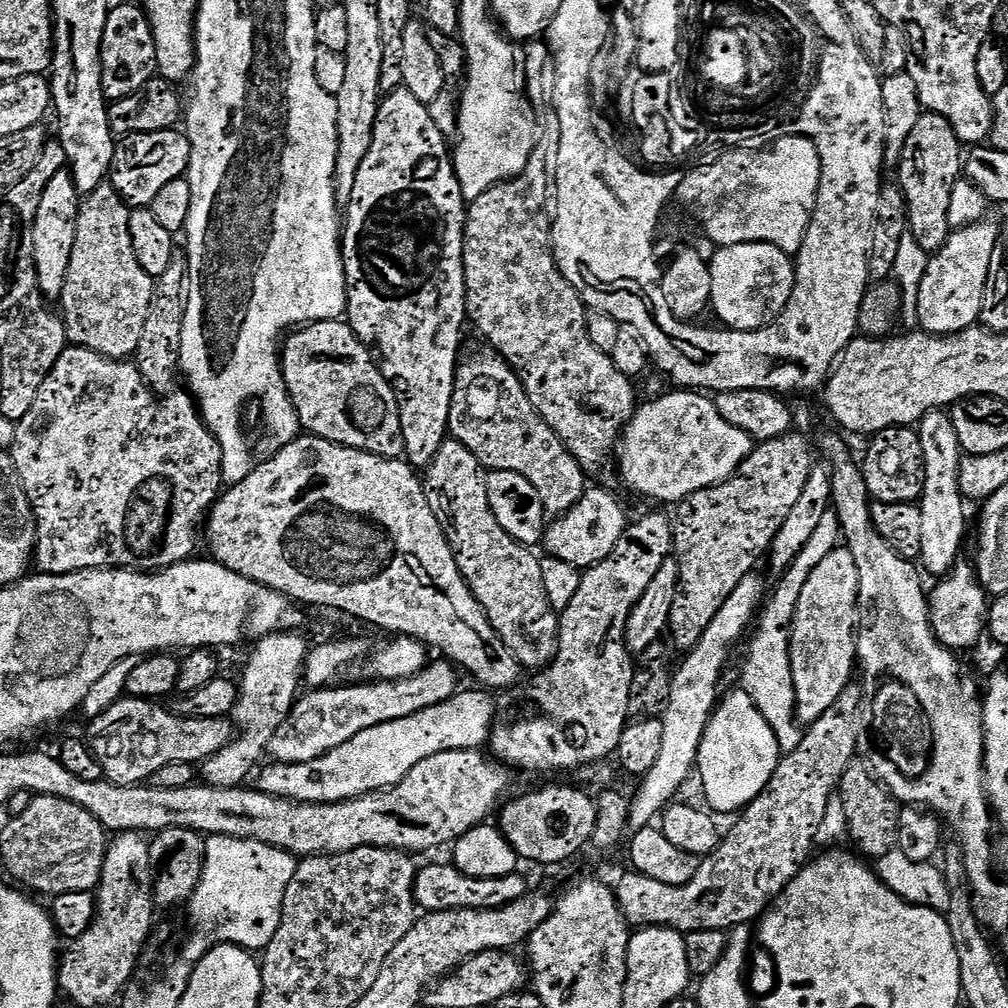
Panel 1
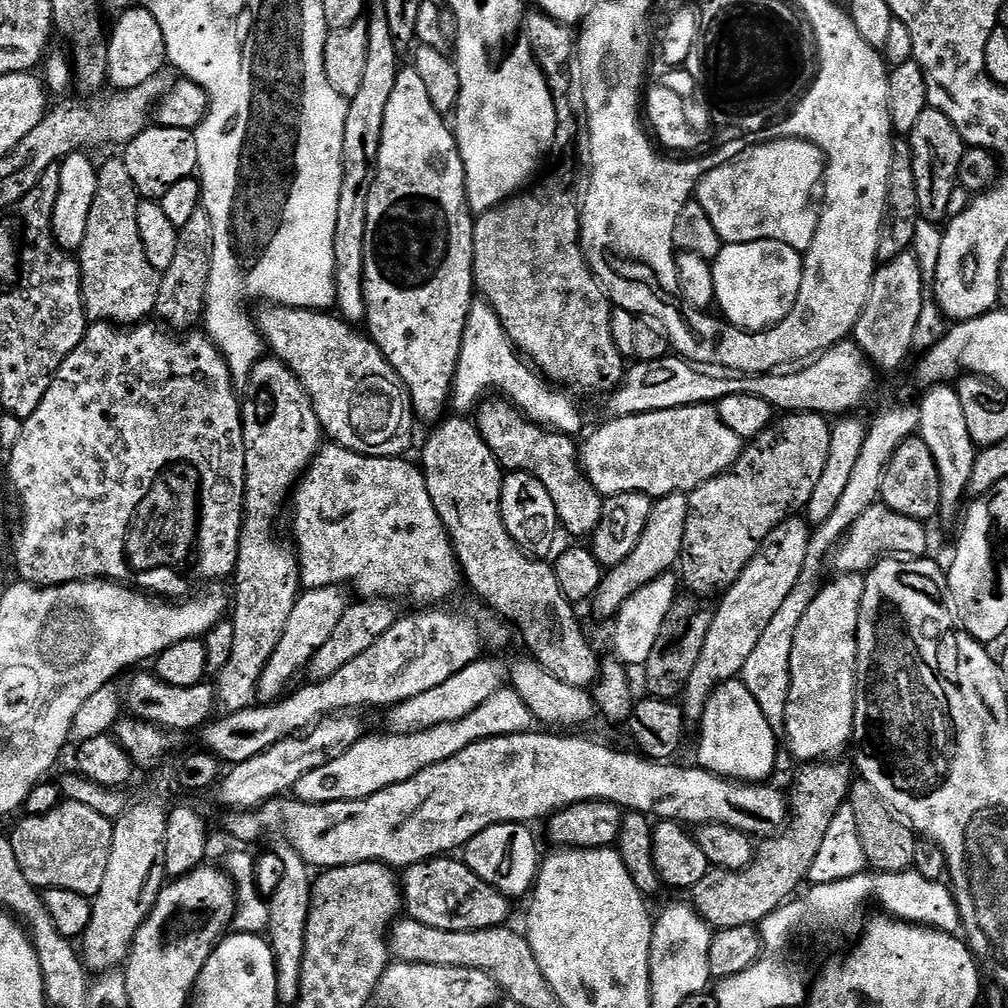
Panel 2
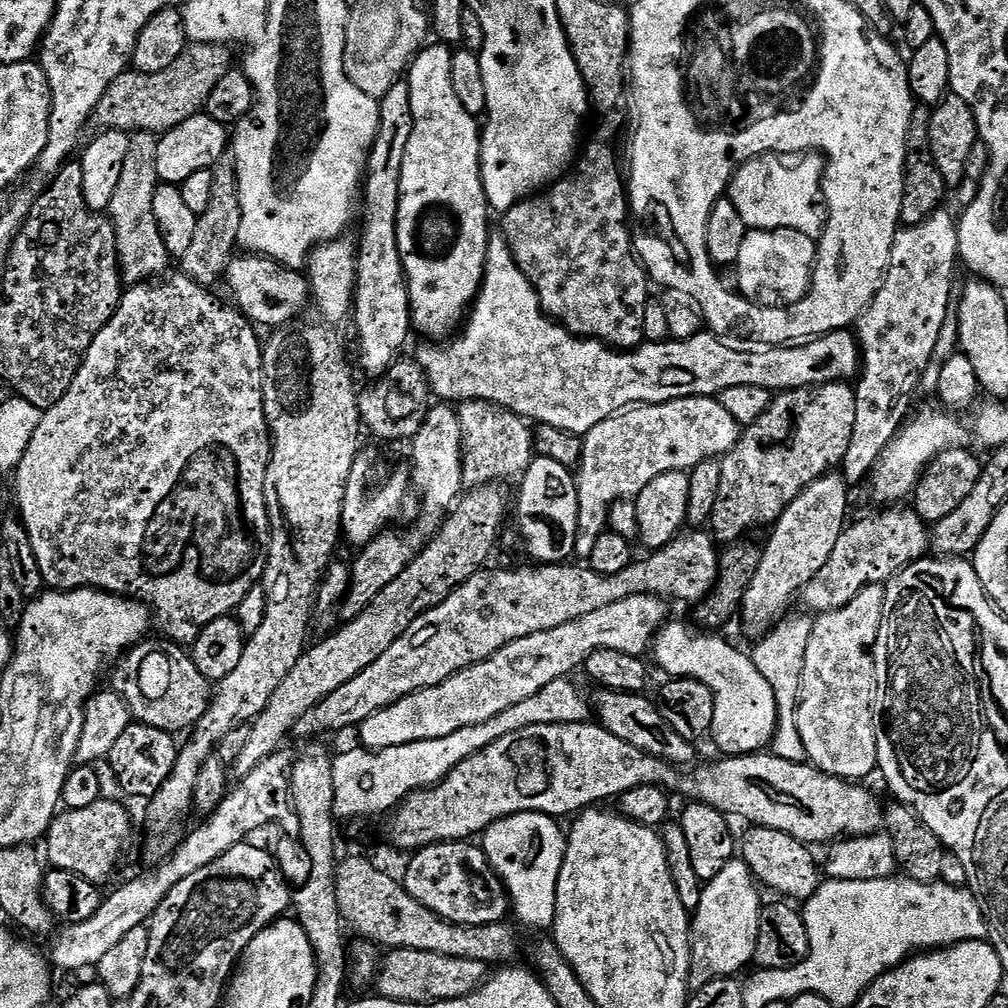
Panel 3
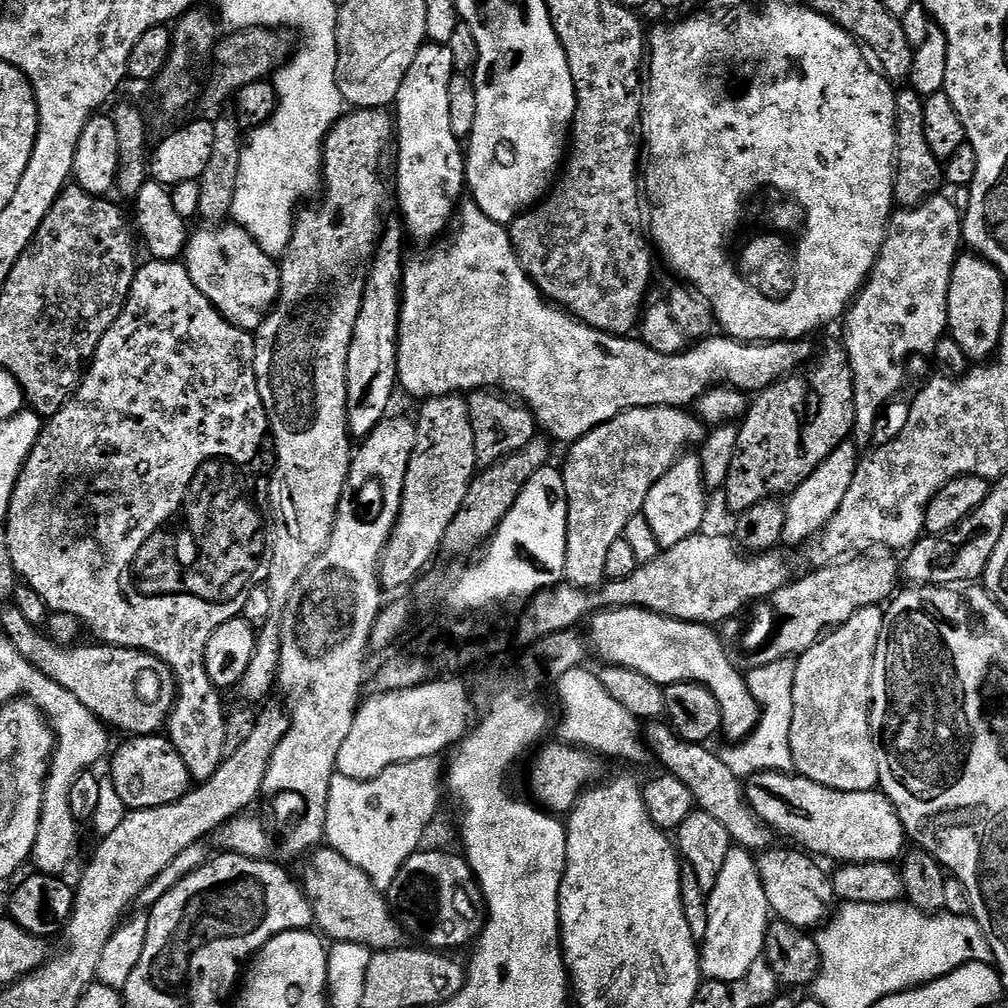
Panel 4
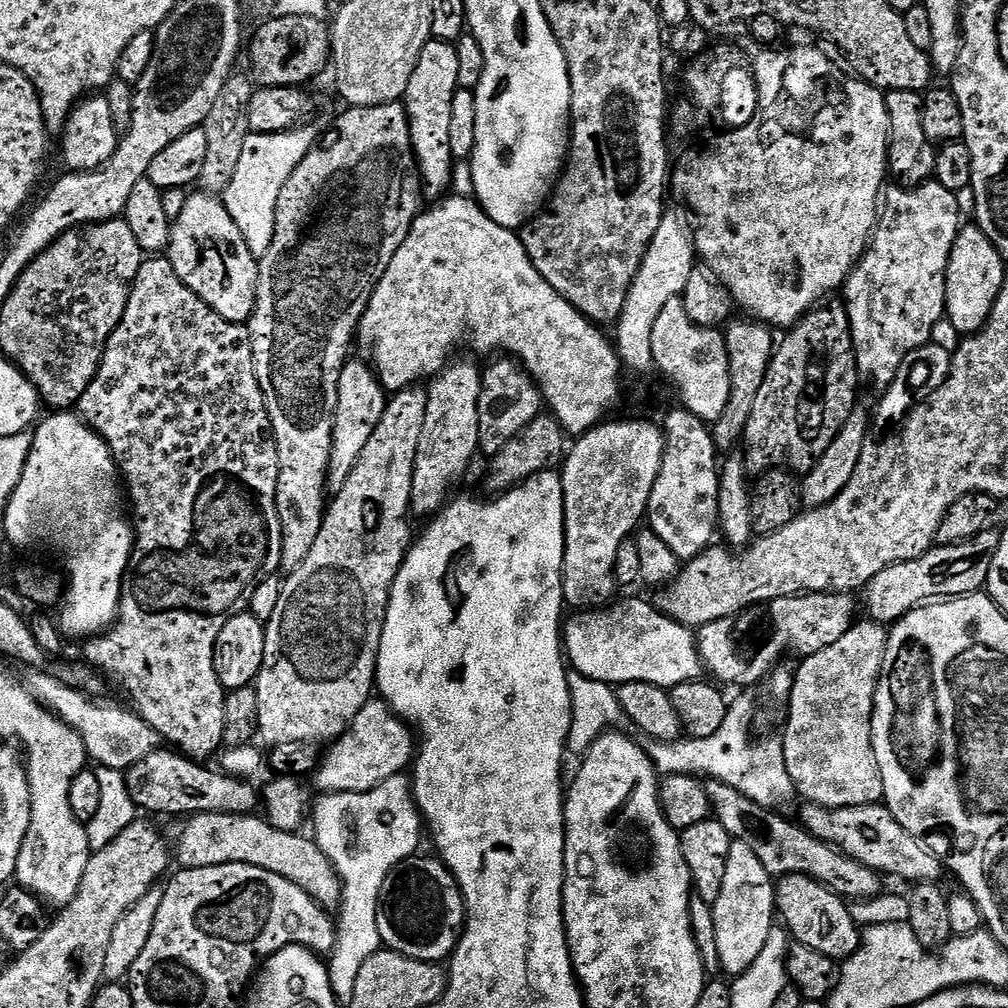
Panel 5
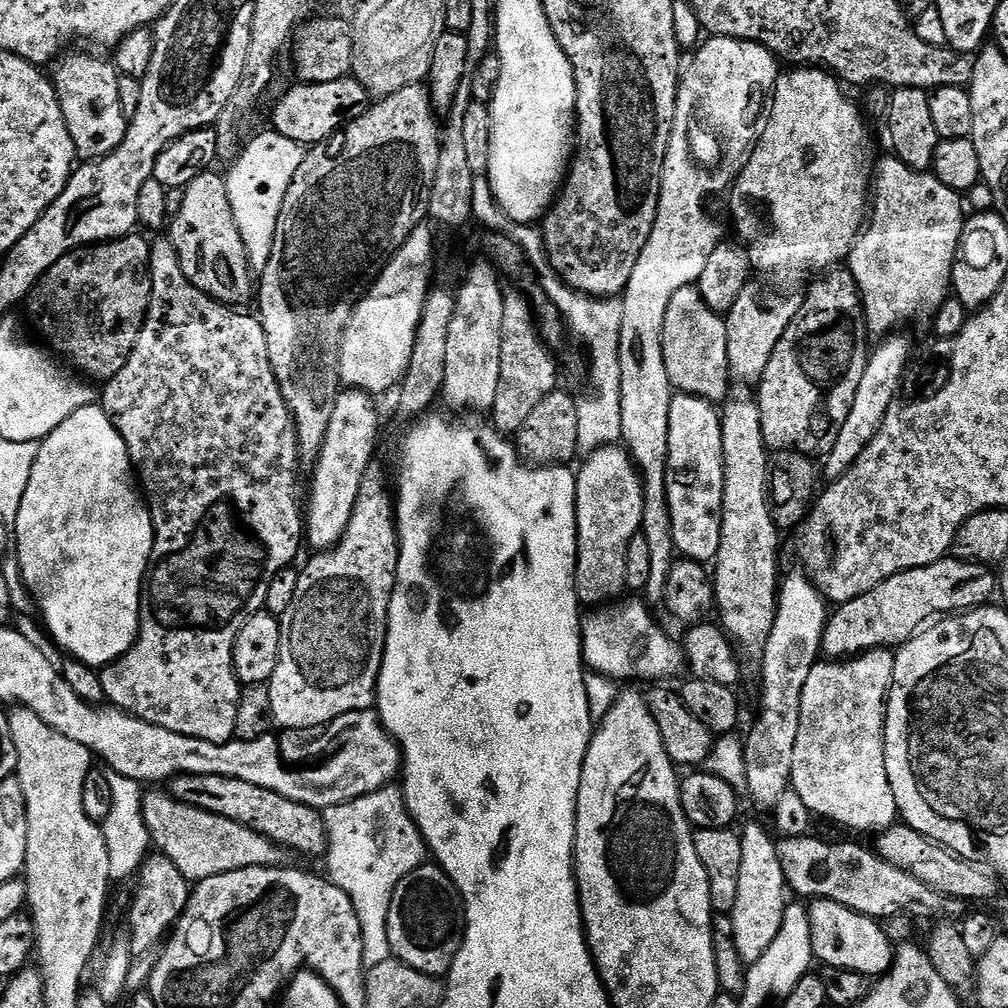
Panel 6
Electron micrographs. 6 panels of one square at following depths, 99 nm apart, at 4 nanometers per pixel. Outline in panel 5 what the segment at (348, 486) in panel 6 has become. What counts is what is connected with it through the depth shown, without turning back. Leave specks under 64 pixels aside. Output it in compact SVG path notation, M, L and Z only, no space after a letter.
M349 359L342 374L338 378L338 406L332 431L332 450L328 467L328 488L333 493L340 492L350 478L358 458L362 458L362 450L366 450L366 442L370 442L370 434L378 430L378 422L382 422L382 414L386 410L389 393L380 384L375 367L371 363Z

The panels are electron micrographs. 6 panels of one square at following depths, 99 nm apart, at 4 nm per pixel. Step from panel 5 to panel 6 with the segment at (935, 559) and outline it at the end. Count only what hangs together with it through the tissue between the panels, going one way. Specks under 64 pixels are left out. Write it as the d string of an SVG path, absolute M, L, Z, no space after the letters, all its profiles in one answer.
M945 558L930 566L911 568L886 578L874 586L874 590L839 605L836 613L827 617L823 655L828 658L851 658L870 648L895 650L911 640L918 629L933 618L987 605L992 592L994 596L998 588L997 577L988 572L991 571L983 564Z

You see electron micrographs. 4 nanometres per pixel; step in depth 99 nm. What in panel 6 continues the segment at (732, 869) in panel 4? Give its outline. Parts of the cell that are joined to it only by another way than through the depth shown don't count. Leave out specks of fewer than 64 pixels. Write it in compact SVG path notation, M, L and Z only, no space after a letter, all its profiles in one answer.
M748 824L744 832L739 833L741 862L737 876L738 888L730 913L730 919L732 919L730 938L738 954L746 962L756 961L774 941L774 936L778 934L782 924L786 905L786 898L784 898L786 885L780 859L776 854L777 843L772 840L773 833L769 832L760 824Z

